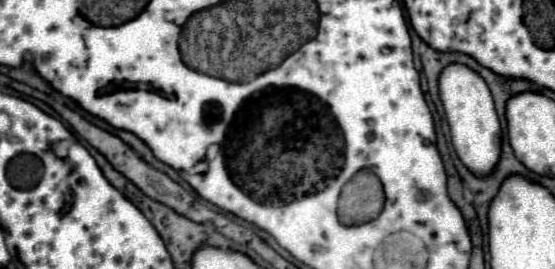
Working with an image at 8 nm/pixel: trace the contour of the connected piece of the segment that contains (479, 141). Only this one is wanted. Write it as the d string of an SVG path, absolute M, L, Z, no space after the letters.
M452 62L440 72L438 90L458 158L476 176L488 176L500 158L500 140L502 140L500 122L494 110L488 84L482 80L478 72L474 72L466 64Z

